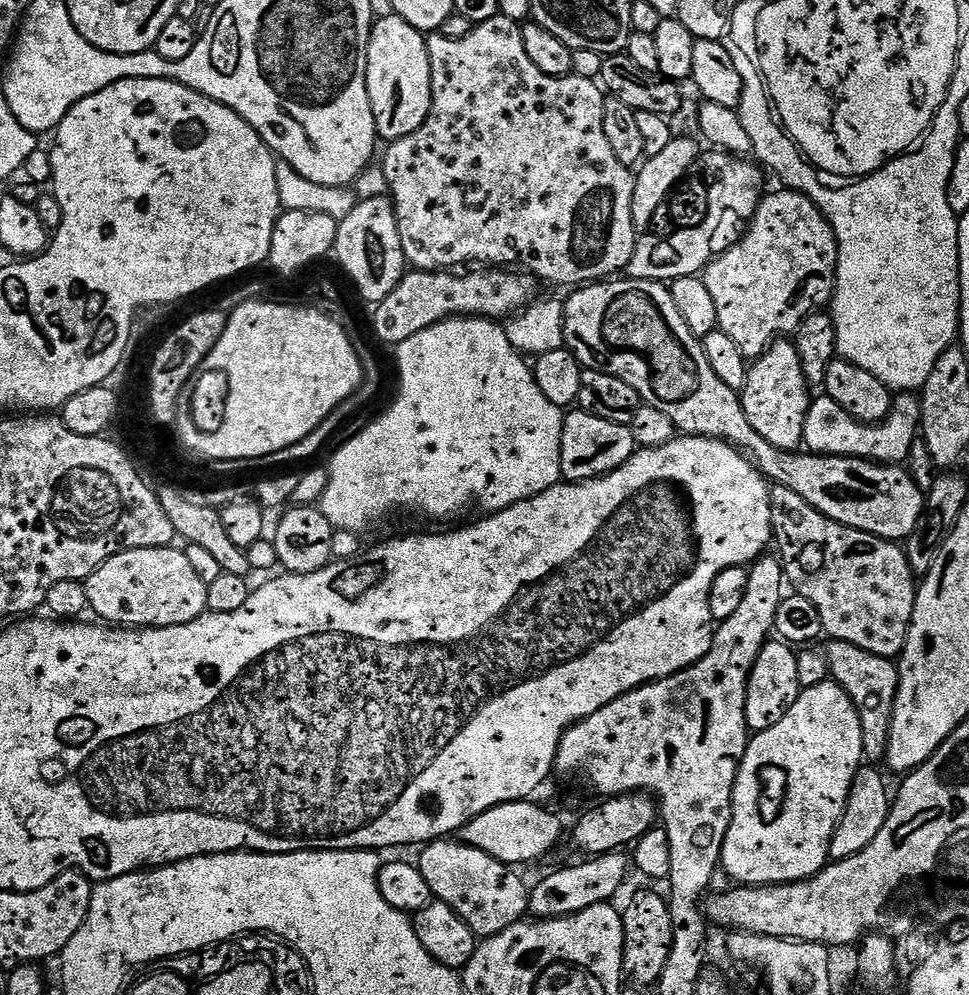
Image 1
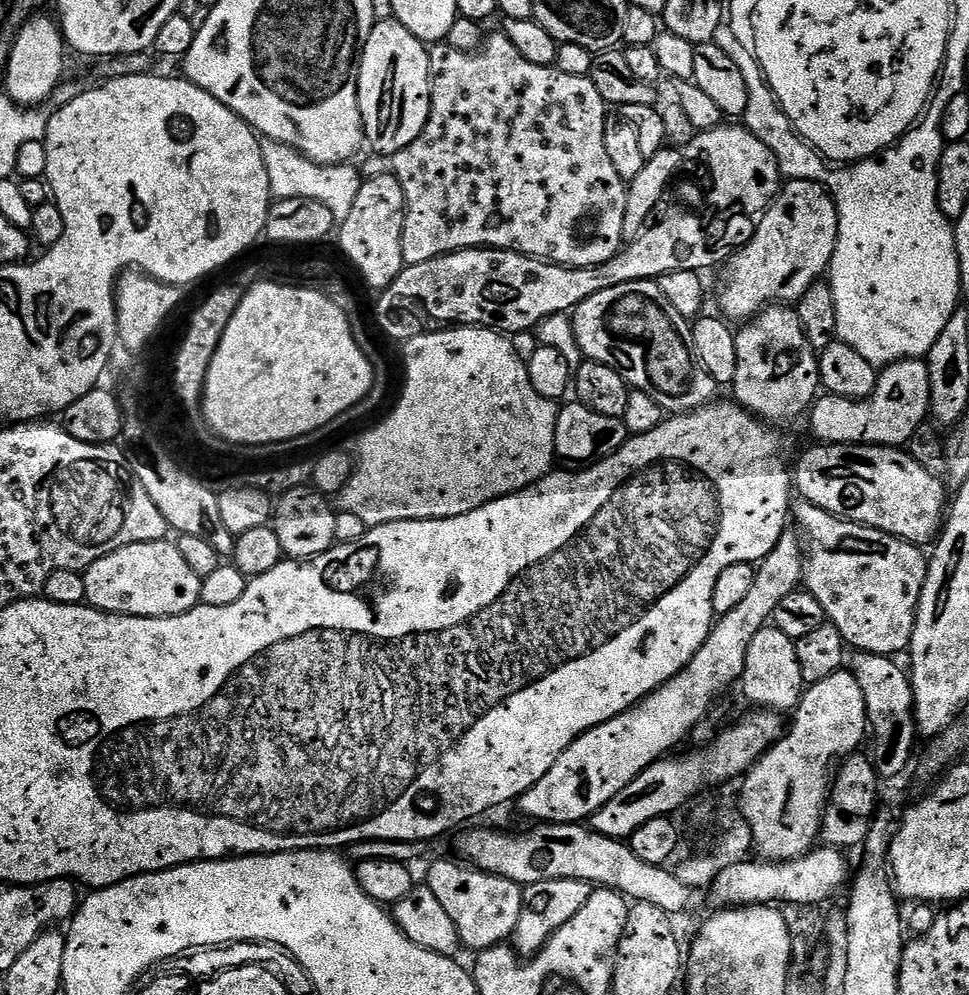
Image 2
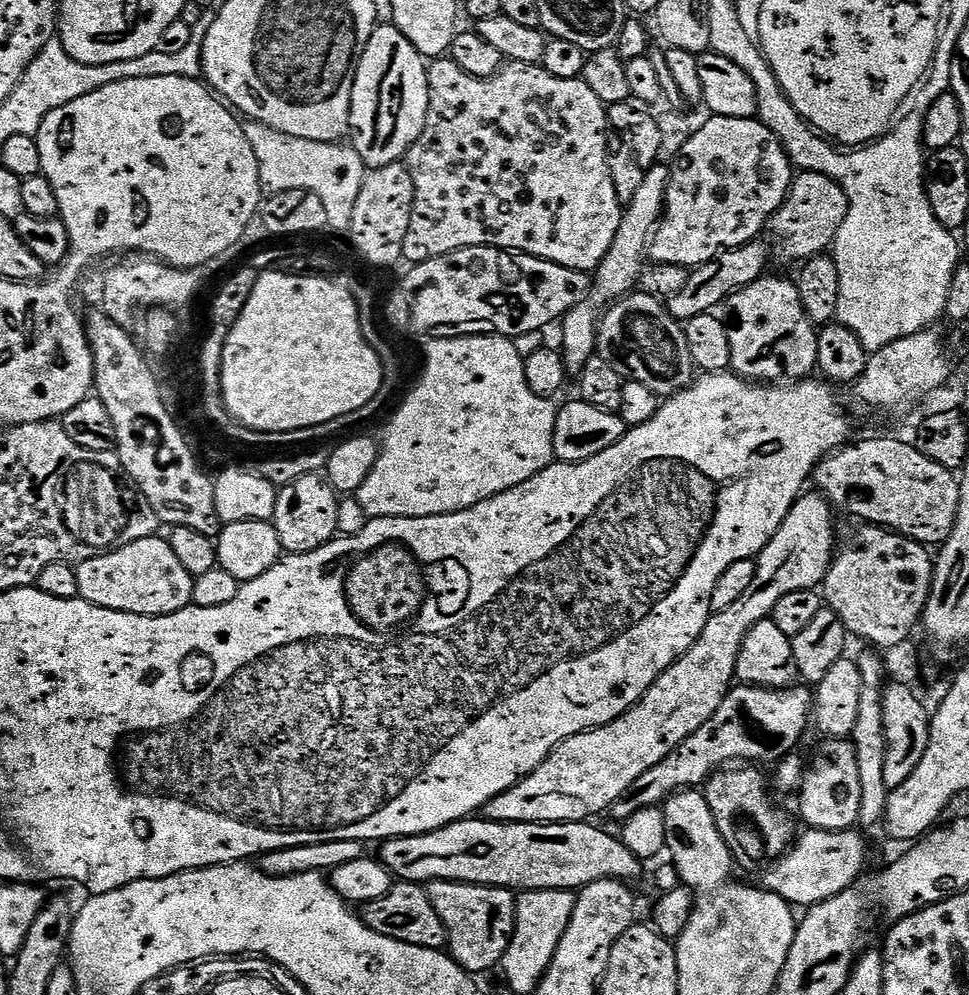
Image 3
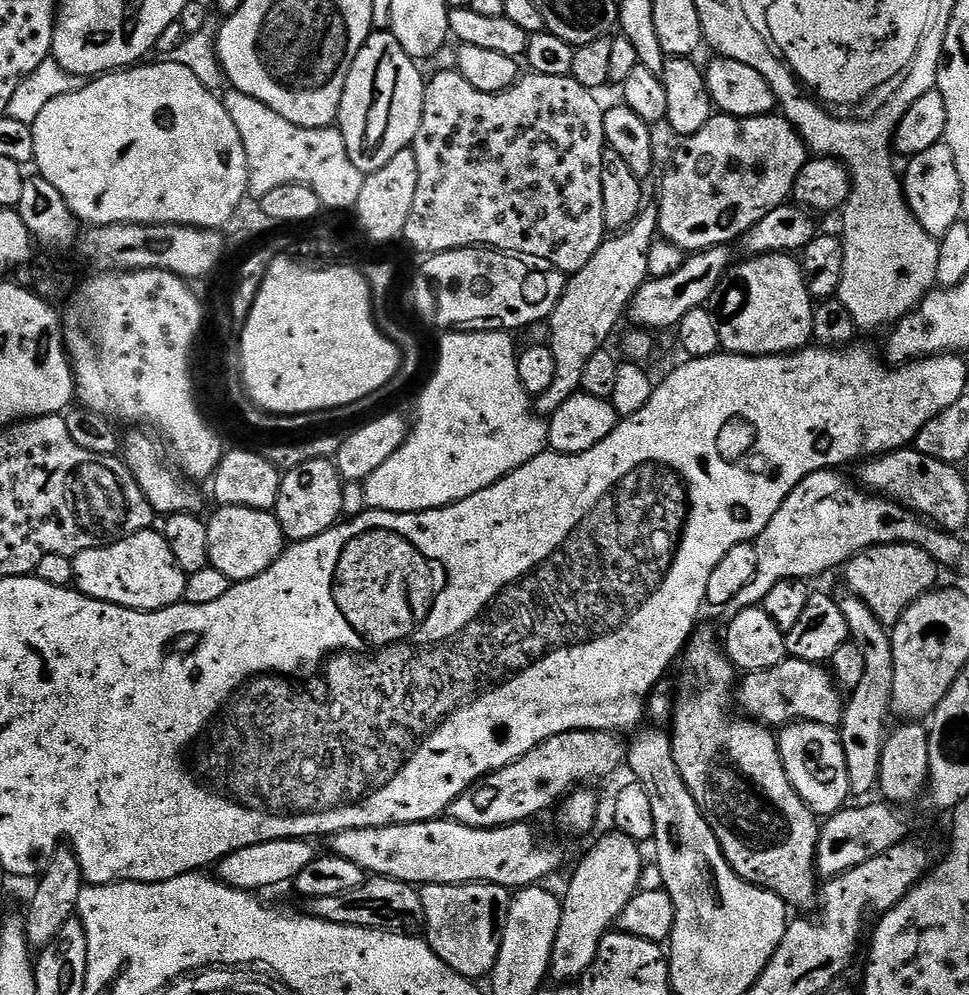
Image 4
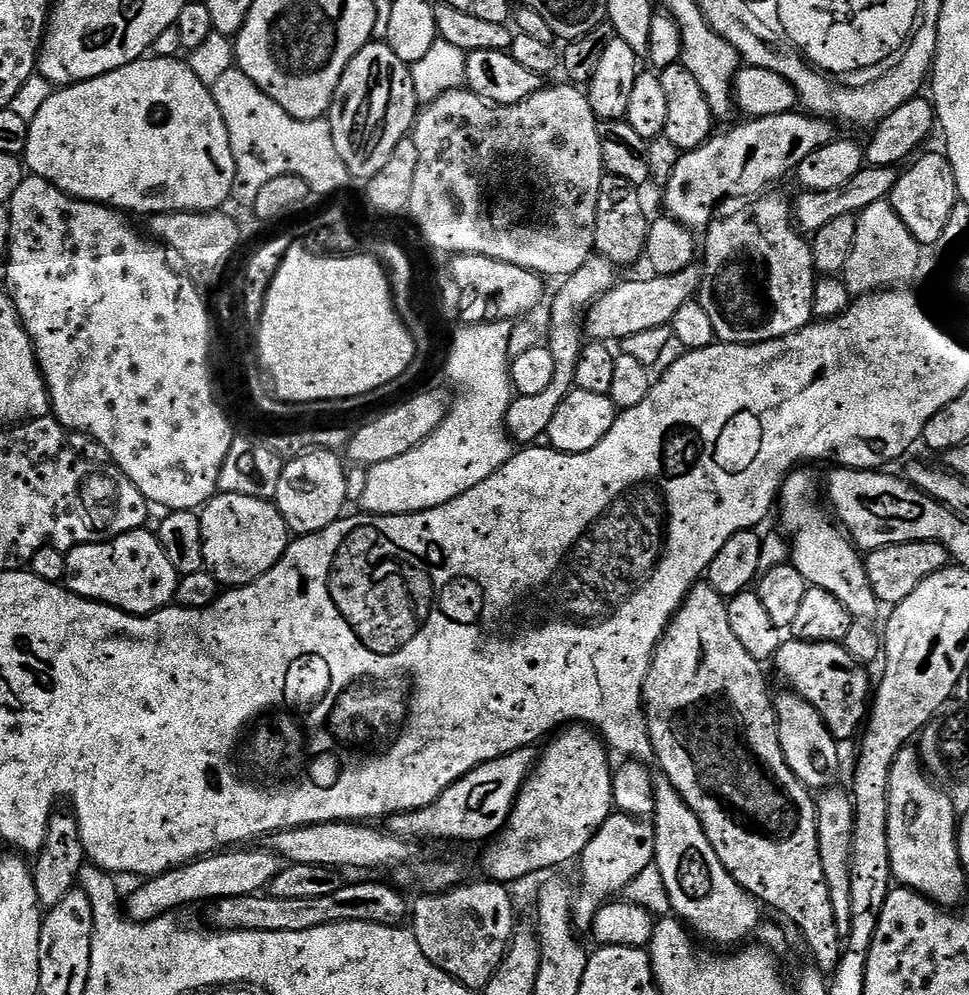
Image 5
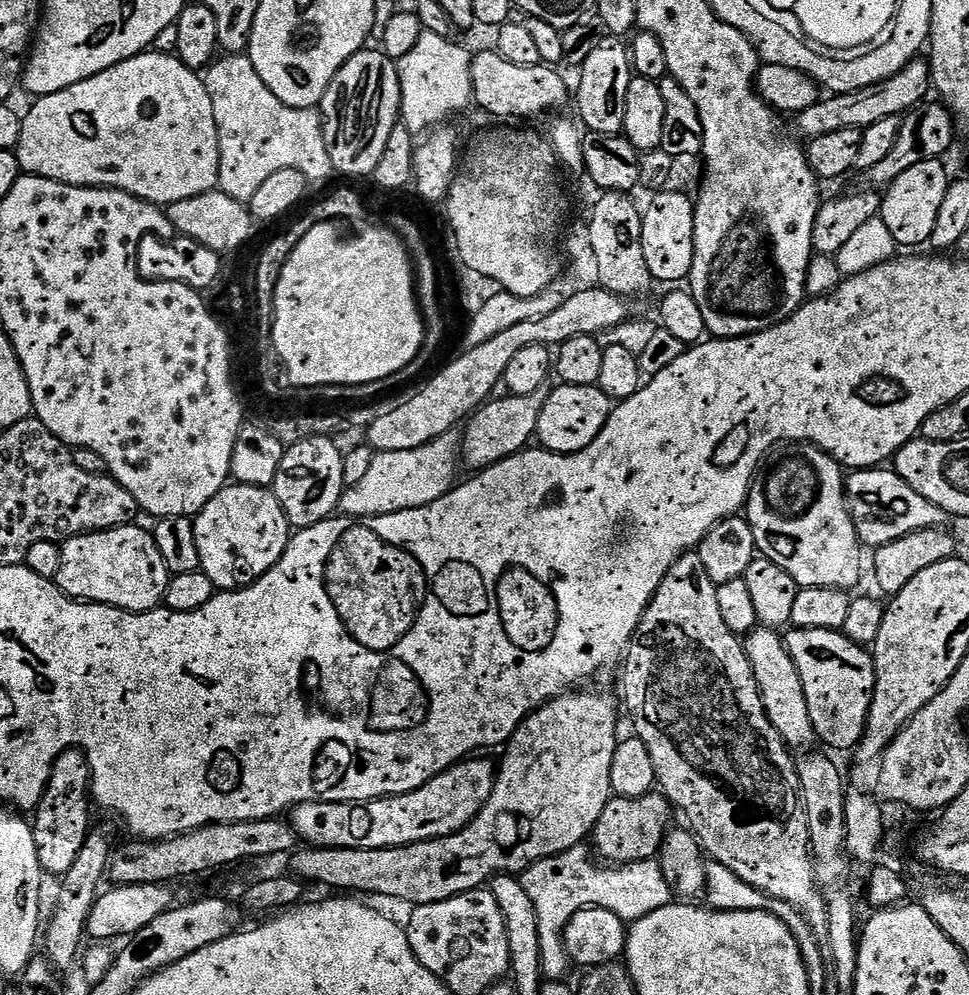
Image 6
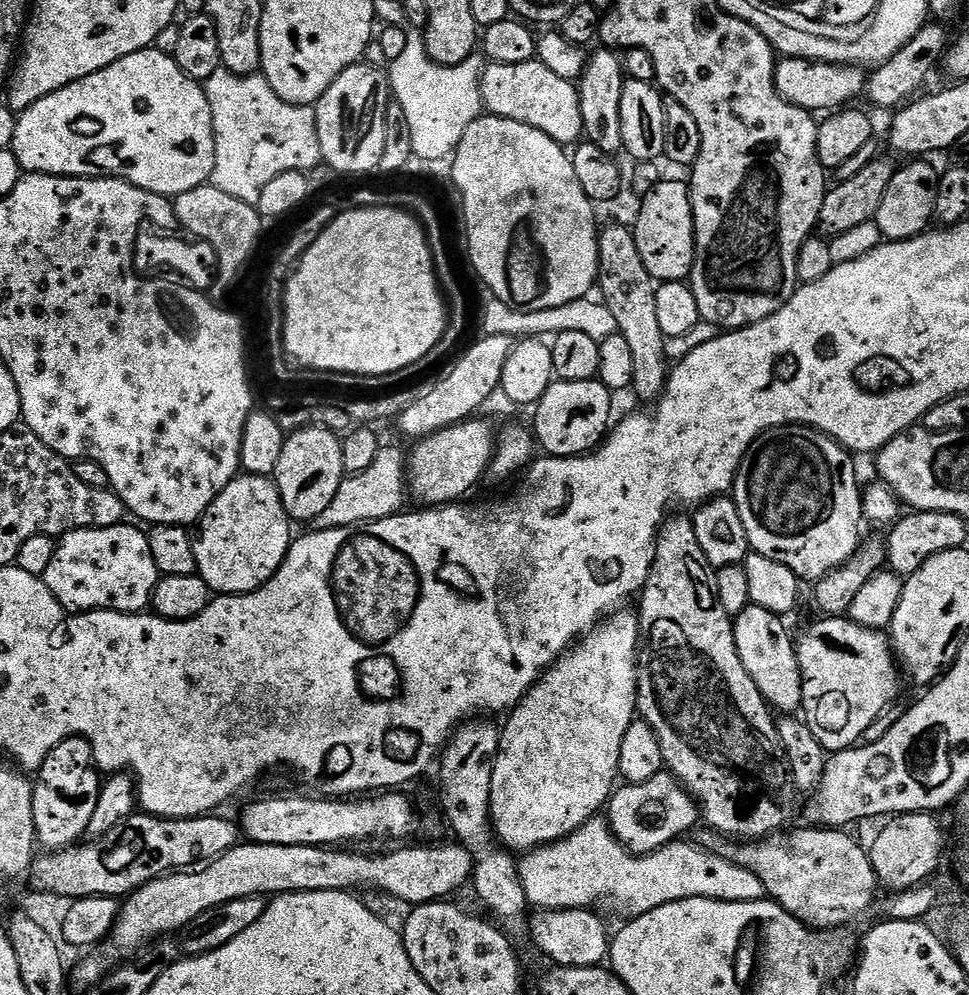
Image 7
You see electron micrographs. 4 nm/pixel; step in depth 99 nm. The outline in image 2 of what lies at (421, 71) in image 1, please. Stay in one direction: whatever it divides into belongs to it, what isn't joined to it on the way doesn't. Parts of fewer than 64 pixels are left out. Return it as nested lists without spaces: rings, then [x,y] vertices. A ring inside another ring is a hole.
[[[395,18],[377,19],[376,25],[370,30],[370,38],[364,47],[364,53],[360,59],[360,77],[358,78],[358,102],[362,110],[362,122],[364,123],[364,138],[367,147],[373,153],[387,156],[395,156],[398,150],[410,146],[418,134],[426,126],[430,118],[430,106],[432,105],[432,71],[430,70],[429,49],[406,26],[399,24]]]

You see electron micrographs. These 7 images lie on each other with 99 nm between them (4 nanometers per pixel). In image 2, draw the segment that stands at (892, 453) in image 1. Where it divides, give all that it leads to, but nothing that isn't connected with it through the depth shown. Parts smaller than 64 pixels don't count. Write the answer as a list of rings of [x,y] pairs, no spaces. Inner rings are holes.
[[[923,359],[899,360],[888,365],[877,375],[876,388],[867,400],[847,400],[841,396],[821,395],[810,409],[812,432],[822,444],[873,444],[883,448],[904,448],[911,441],[914,430],[918,430],[929,419],[932,410],[930,398],[930,374]]]

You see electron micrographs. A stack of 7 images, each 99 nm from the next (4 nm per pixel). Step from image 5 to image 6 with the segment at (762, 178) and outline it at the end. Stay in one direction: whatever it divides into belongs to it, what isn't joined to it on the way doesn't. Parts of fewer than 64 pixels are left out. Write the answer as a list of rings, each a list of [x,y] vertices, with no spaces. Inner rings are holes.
[[[923,59],[912,60],[898,74],[874,86],[859,88],[853,92],[837,92],[822,98],[805,112],[799,113],[800,128],[805,137],[830,134],[834,130],[848,130],[859,128],[861,130],[874,126],[874,122],[882,122],[882,118],[903,117],[905,114],[921,107],[925,103],[928,88],[933,87],[931,67],[926,66]]]

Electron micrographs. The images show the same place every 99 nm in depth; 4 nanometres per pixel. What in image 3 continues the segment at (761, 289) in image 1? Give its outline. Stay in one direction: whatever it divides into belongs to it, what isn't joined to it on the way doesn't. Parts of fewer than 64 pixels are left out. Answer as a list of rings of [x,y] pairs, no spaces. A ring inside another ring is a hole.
[[[797,171],[782,206],[772,215],[770,232],[788,260],[803,262],[811,256],[827,253],[836,243],[836,235],[848,213],[848,199],[826,174]]]

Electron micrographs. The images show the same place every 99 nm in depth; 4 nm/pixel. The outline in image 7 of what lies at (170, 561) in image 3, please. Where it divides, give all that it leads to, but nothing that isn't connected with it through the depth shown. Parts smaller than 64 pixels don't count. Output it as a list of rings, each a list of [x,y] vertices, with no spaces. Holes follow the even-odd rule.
[[[131,523],[115,524],[109,528],[79,528],[59,537],[54,558],[43,574],[45,586],[58,598],[69,612],[131,612],[140,614],[152,603],[152,591],[160,580],[158,566],[154,566],[154,554],[150,554],[148,532],[131,528]]]

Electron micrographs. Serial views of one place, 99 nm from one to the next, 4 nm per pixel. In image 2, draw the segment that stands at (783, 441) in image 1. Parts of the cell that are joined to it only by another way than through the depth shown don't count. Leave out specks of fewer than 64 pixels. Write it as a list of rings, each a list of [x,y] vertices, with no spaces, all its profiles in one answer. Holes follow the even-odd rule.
[[[769,306],[741,328],[736,332],[738,371],[730,386],[735,403],[772,426],[796,420],[803,412],[805,415],[822,385],[817,353],[802,330],[798,314],[788,306]]]

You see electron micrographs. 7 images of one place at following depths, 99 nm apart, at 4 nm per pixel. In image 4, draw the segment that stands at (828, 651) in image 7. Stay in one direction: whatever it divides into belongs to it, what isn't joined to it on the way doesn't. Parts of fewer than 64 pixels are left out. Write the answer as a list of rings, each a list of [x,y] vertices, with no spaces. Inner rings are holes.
[[[785,658],[770,670],[747,673],[743,680],[738,686],[739,711],[765,726],[780,730],[797,722],[807,722],[839,729],[844,723],[845,697],[840,697],[841,689],[824,664]]]

